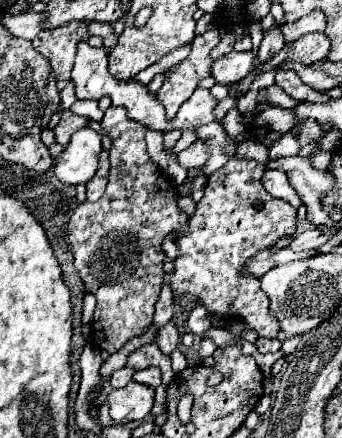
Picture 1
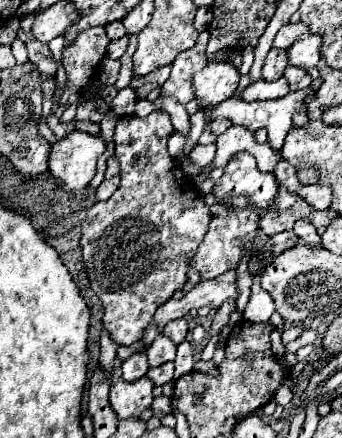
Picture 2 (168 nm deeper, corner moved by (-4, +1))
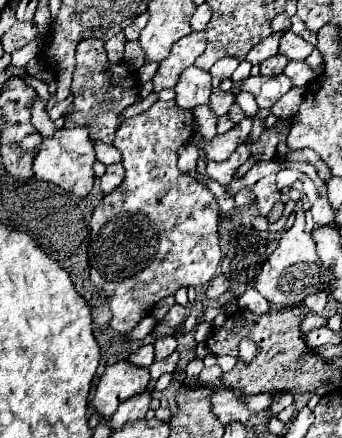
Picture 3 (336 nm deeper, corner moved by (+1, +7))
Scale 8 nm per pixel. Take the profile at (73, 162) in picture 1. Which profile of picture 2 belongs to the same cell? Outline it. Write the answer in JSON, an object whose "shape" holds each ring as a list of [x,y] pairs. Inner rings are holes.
{"shape":[[[74,131],[72,137],[60,139],[50,151],[50,173],[62,179],[70,189],[84,189],[96,175],[96,163],[106,143],[100,135]]]}

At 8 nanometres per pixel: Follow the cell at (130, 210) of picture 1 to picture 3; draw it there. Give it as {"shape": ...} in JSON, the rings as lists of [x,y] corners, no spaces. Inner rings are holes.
{"shape":[[[157,101],[149,111],[135,115],[117,131],[113,145],[123,155],[125,181],[119,189],[105,195],[97,205],[91,219],[91,243],[89,243],[89,269],[91,281],[99,285],[111,307],[111,329],[129,333],[135,325],[151,313],[157,301],[173,295],[181,287],[199,287],[209,283],[221,261],[219,253],[219,205],[215,195],[199,181],[183,175],[177,169],[177,149],[187,145],[195,133],[193,113],[183,111],[175,101]]]}

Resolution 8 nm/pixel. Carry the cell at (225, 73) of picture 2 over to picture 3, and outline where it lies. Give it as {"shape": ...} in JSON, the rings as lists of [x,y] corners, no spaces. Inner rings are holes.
{"shape":[[[189,67],[181,73],[173,91],[175,91],[175,105],[179,109],[195,109],[197,105],[207,103],[209,95],[213,93],[211,75],[205,73],[203,69]]]}

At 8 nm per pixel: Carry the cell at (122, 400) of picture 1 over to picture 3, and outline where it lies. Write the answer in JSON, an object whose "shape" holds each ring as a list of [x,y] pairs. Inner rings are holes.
{"shape":[[[117,361],[105,369],[95,389],[93,407],[103,417],[111,417],[119,403],[125,399],[143,393],[149,383],[149,369],[139,369],[129,361]]]}

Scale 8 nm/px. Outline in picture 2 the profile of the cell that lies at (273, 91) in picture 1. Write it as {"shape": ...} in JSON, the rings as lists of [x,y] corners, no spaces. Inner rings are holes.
{"shape":[[[258,79],[256,83],[248,85],[248,87],[240,93],[240,97],[246,99],[246,101],[258,101],[258,99],[280,99],[280,93],[284,93],[284,89],[286,89],[284,79],[282,79],[282,81],[278,79],[278,81],[272,81],[272,83],[264,81],[264,79]]]}

